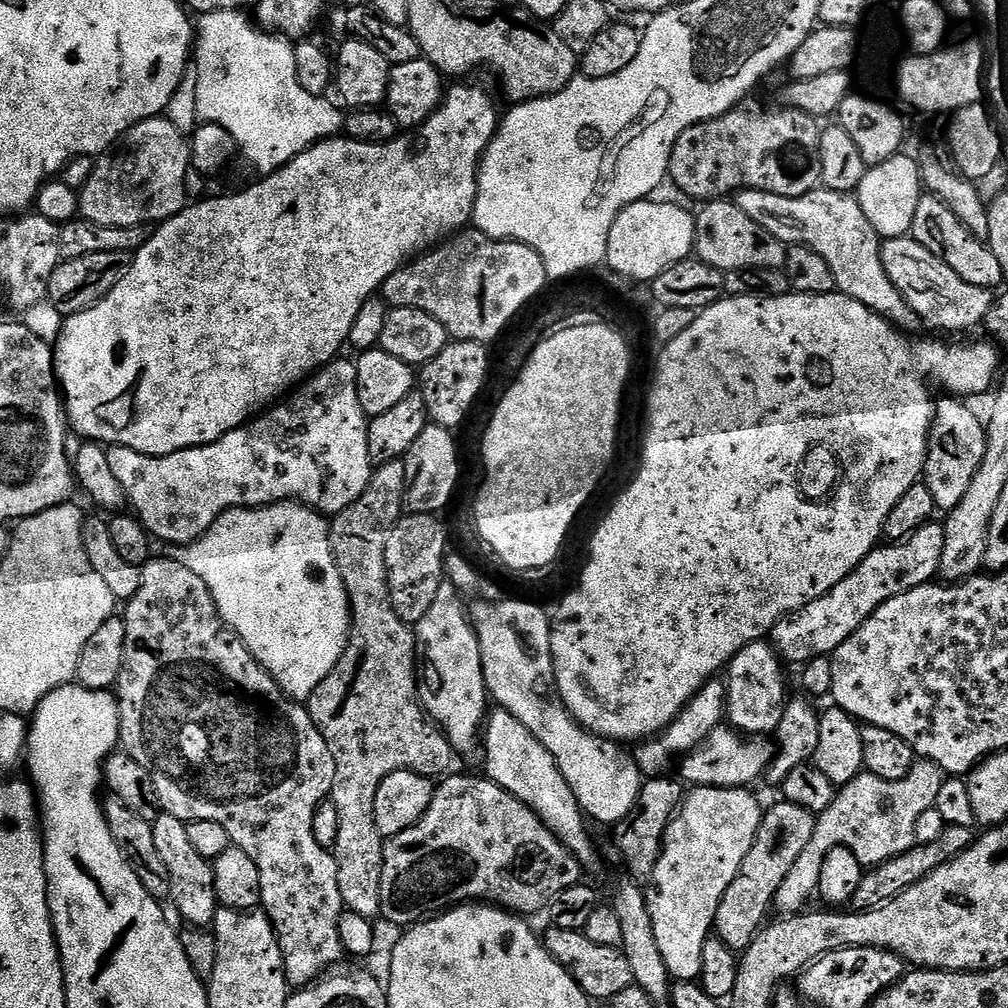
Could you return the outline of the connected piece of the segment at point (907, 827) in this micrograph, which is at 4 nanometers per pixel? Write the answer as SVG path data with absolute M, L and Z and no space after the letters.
M917 759L910 774L906 774L906 778L901 780L890 781L863 771L843 785L837 791L834 802L830 802L830 806L816 816L814 835L806 850L802 850L802 858L794 861L782 886L778 886L775 911L781 917L797 916L811 905L808 903L812 896L814 900L820 886L822 862L826 862L830 850L848 848L868 870L889 864L899 856L909 855L917 847L918 818L922 818L926 810L936 806L938 790L942 790L945 778L946 773L937 764Z

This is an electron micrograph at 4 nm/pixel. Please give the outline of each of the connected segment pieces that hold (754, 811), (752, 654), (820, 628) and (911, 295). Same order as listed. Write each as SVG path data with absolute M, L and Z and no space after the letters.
M693 787L685 795L680 811L669 822L664 835L664 848L660 851L658 866L654 866L654 874L646 885L646 895L650 922L654 922L654 938L658 942L658 950L662 950L662 959L665 960L673 981L699 981L702 970L702 946L706 946L713 931L722 894L726 894L746 854L750 854L750 846L754 846L754 838L758 834L758 826L764 813L765 809L760 808L755 794L748 788Z
M762 639L748 644L728 663L726 669L727 723L737 732L750 736L767 737L775 733L778 722L782 722L786 703L784 668L780 665L779 654L768 643L767 639Z
M933 522L922 526L922 530L918 530L903 542L892 542L887 546L877 547L850 575L842 578L842 582L838 582L834 590L822 594L822 598L814 598L814 602L793 612L791 616L783 616L772 627L770 641L772 640L773 646L790 663L797 666L803 666L819 656L831 657L832 652L838 650L838 646L842 646L842 642L846 642L846 638L850 638L850 634L854 634L854 630L858 630L858 626L862 626L862 622L866 622L866 618L870 618L874 610L878 610L878 606L890 602L890 598L898 598L898 594L906 594L906 590L914 590L923 584L933 583L940 571L942 546L946 546L943 523Z
M900 236L885 239L881 243L880 253L890 280L923 323L925 320L930 327L945 328L948 332L964 332L975 324L983 325L994 299L993 289L962 282L962 278L958 278L958 274L954 274L942 258L930 254L926 246L911 238Z

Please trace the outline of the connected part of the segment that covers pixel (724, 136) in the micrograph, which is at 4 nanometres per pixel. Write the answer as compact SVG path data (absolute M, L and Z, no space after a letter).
M745 99L742 106L731 108L718 118L690 126L690 130L686 130L682 138L674 142L674 150L670 154L668 180L676 183L678 191L685 192L692 200L707 202L732 198L737 192L746 190L758 190L779 196L801 196L821 187L821 121L797 108L767 108L766 105L752 99Z

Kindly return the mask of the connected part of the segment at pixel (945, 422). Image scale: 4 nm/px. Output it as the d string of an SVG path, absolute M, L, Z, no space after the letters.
M945 395L945 400L937 399L936 419L932 421L932 430L928 433L928 457L924 463L922 483L934 494L934 502L941 513L947 514L962 502L970 482L978 474L982 460L986 458L988 433L983 419L979 420L963 399L955 395Z

